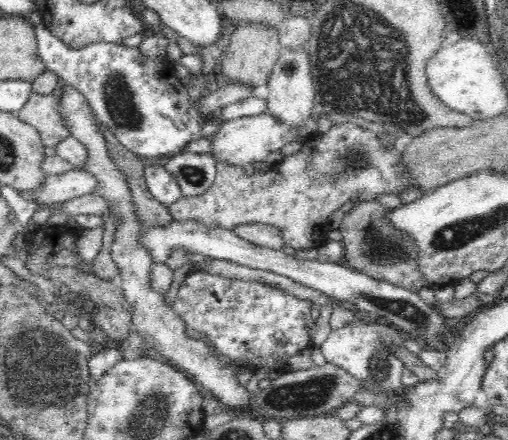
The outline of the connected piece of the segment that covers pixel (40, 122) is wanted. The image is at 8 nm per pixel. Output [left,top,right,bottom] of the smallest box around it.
[16,93,69,146]

